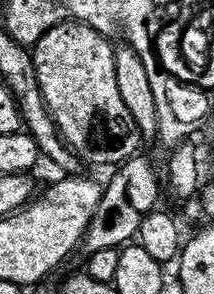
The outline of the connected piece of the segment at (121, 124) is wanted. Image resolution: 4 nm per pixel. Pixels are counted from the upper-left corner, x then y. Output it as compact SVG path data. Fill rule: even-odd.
M71 18L65 24L49 28L32 46L36 82L39 83L42 103L46 107L47 114L54 120L63 143L87 165L88 163L122 165L135 155L139 151L137 148L144 143L138 123L132 118L132 114L128 114L128 106L124 106L124 98L120 98L120 89L116 87L114 48L109 42L110 40L96 29Z

